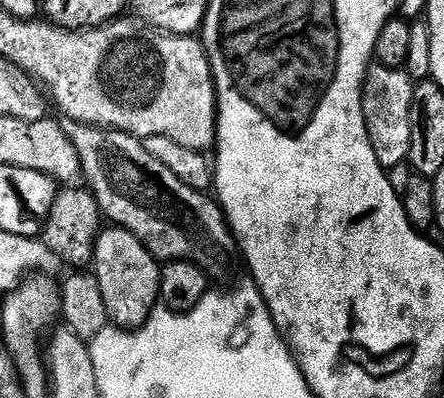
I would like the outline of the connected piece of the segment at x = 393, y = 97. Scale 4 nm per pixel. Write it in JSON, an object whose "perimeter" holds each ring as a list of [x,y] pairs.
{"perimeter":[[[379,62],[370,67],[364,90],[366,113],[371,119],[370,136],[380,150],[381,164],[393,170],[393,167],[408,161],[417,137],[417,86],[414,77],[406,69]]]}

